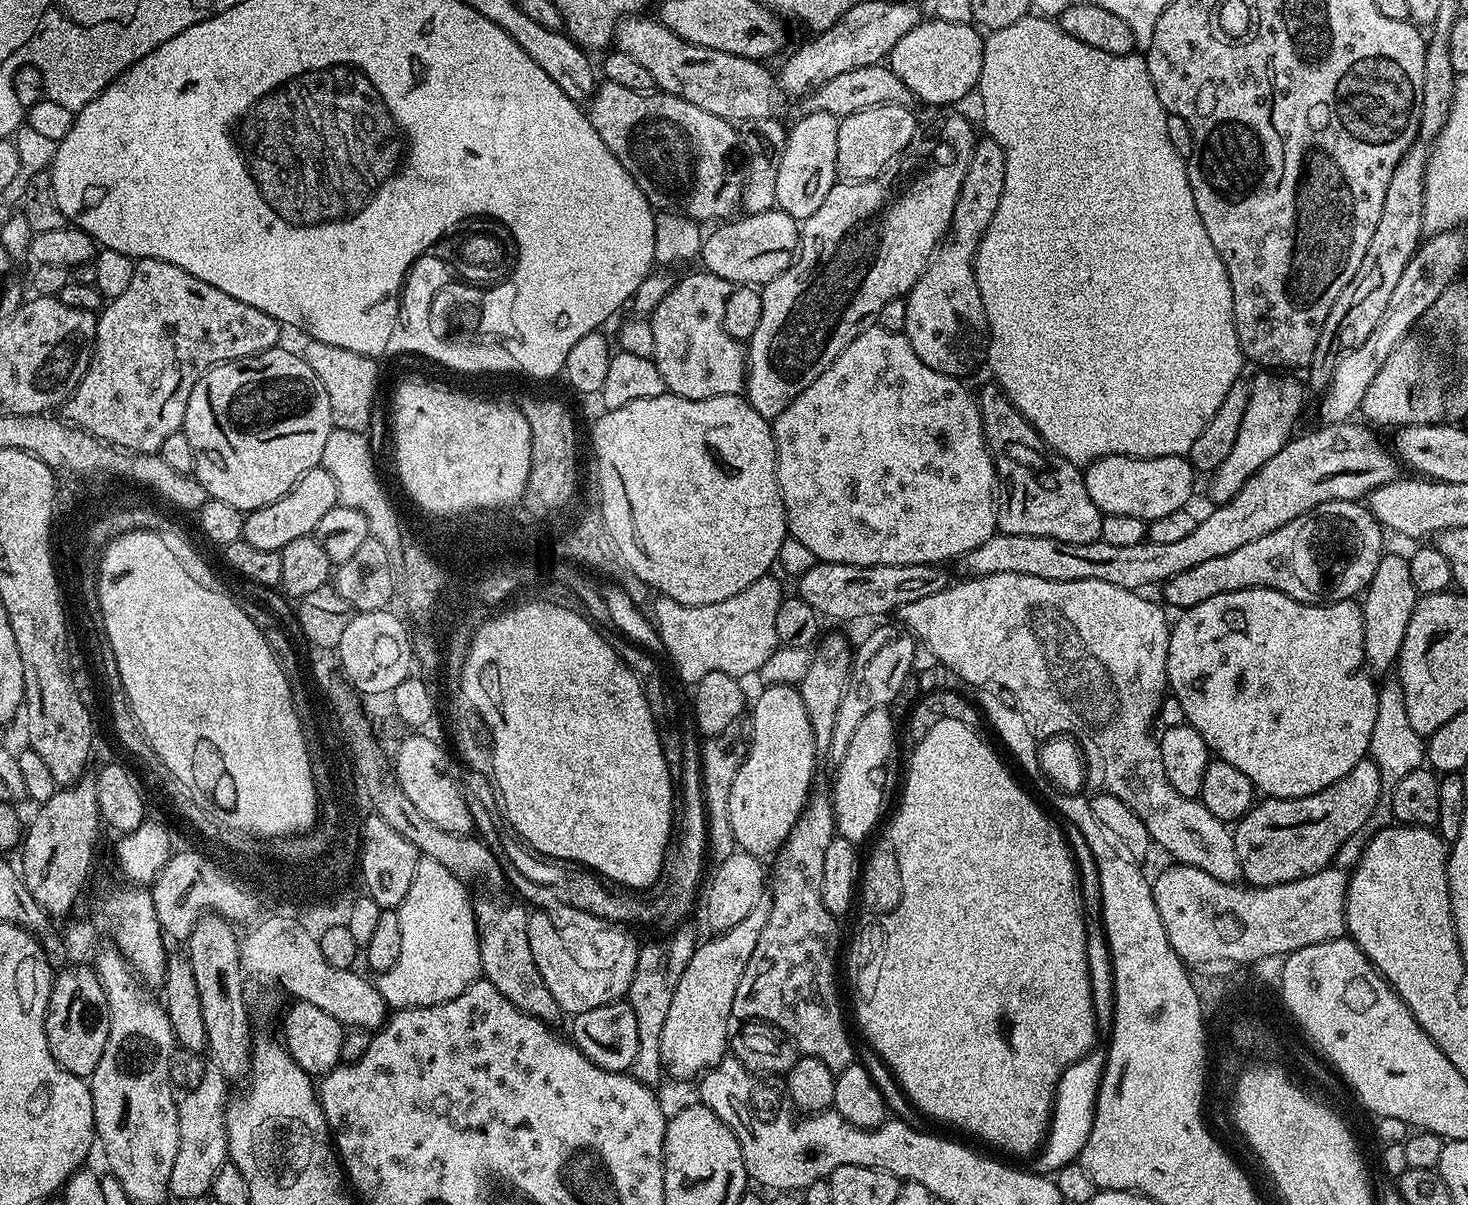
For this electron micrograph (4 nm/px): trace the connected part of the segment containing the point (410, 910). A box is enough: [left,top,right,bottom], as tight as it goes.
[375,866,481,1009]

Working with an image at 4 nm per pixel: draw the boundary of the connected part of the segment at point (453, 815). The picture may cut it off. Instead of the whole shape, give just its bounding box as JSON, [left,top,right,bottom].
[394,734,472,836]

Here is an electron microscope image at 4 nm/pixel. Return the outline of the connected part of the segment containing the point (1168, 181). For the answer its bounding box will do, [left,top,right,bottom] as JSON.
[976,14,1246,466]

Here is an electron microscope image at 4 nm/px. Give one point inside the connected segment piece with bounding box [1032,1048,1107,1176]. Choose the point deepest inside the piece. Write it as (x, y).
(1074, 1108)

